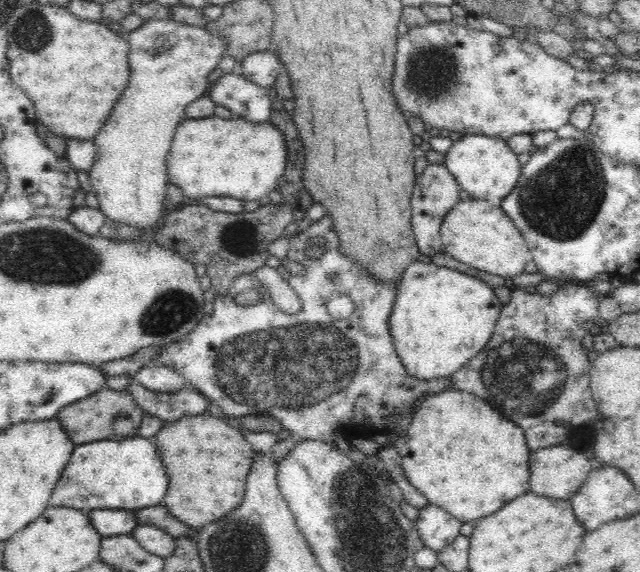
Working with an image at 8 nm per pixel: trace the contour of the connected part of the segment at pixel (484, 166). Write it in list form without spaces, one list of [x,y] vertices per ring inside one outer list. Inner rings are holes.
[[[462,135],[452,143],[444,153],[444,166],[460,188],[466,190],[472,199],[487,200],[490,204],[499,205],[500,200],[512,192],[520,178],[520,162],[516,153],[508,147],[504,139],[478,135]]]

